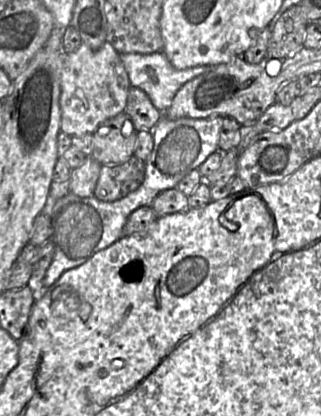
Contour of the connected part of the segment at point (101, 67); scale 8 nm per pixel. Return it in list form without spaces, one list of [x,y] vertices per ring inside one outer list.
[[[107,41],[97,50],[82,42],[77,50],[68,53],[63,62],[60,85],[60,130],[71,137],[93,134],[103,122],[124,112],[131,87],[119,53]]]

